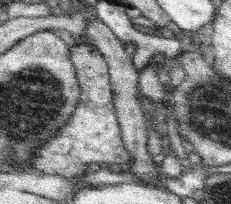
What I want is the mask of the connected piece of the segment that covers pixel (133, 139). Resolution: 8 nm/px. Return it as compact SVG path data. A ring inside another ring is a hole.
M98 18L87 21L85 36L88 44L93 45L103 55L103 61L105 61L106 69L109 72L110 84L114 95L114 108L116 108L116 114L118 114L122 142L124 143L124 148L128 150L130 158L132 158L126 168L134 173L138 179L141 179L146 186L165 188L165 185L159 180L160 171L158 167L148 155L145 113L141 109L137 87L139 71L134 68L132 56L127 53L124 45L112 33L112 30Z

